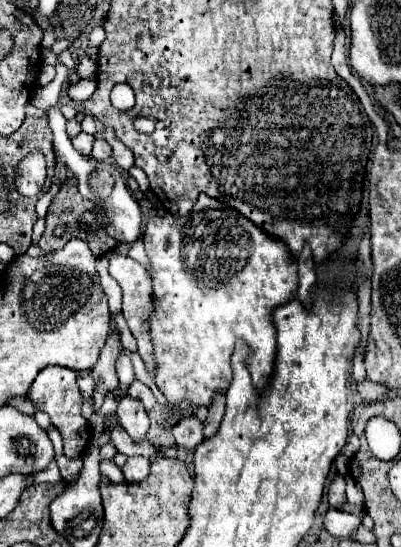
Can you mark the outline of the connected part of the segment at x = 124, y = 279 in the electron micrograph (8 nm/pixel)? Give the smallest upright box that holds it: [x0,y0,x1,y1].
[109,254,155,362]

